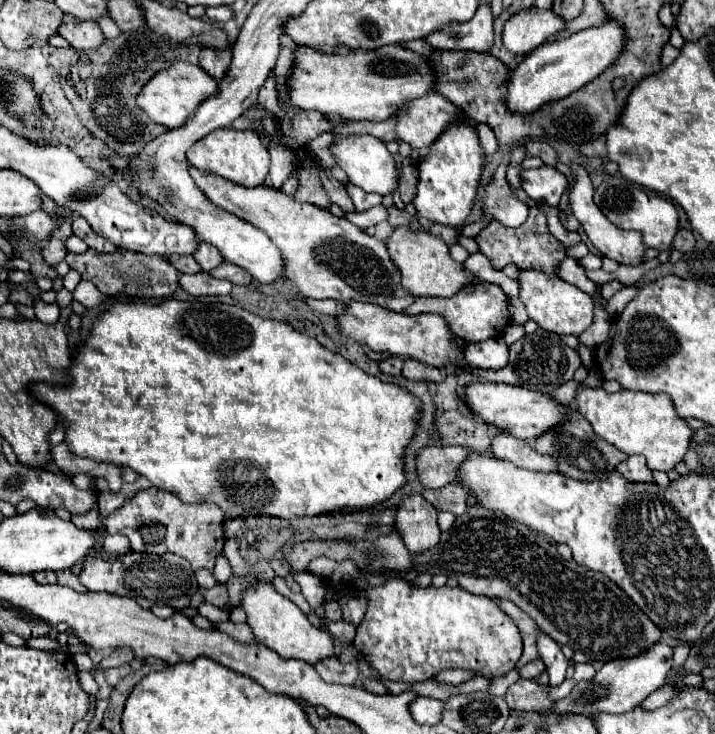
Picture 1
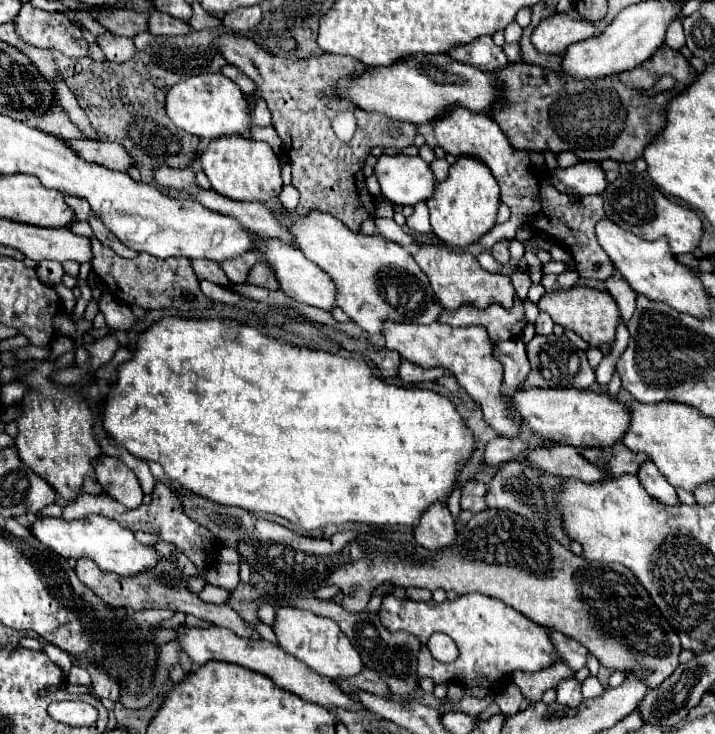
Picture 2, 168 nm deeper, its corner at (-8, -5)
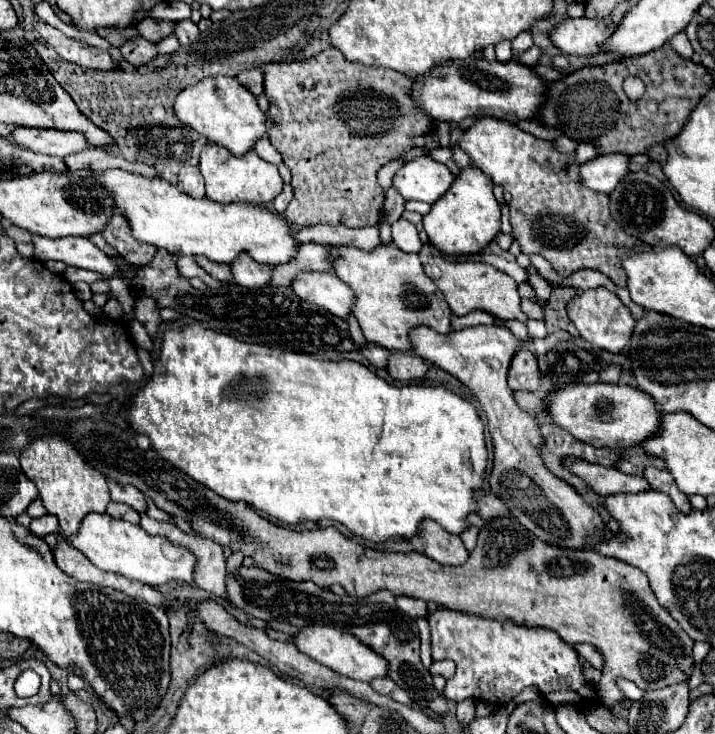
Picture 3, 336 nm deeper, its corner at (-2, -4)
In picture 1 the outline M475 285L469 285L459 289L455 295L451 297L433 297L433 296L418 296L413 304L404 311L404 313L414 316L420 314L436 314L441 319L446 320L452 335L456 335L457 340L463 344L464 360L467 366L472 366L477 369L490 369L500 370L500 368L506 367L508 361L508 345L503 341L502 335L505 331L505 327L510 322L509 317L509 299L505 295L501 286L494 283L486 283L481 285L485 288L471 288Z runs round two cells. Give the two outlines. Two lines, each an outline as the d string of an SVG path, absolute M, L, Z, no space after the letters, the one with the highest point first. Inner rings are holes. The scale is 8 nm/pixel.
M494 283L481 285L485 288L471 288L475 285L469 285L459 289L451 297L433 297L418 296L413 304L404 311L404 313L414 316L420 314L436 314L441 319L446 320L452 335L456 335L461 343L469 341L470 343L484 342L491 338L499 338L505 331L505 327L510 322L509 317L509 299L505 295L501 286Z
M502 337L478 343L464 341L462 344L467 366L477 369L500 370L507 365L509 349Z

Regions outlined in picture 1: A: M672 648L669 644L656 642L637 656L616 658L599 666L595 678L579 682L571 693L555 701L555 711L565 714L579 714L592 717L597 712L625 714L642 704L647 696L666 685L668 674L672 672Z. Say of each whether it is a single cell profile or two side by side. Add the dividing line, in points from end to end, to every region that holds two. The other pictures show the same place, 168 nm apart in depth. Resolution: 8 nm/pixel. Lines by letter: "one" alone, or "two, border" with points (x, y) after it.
A: one

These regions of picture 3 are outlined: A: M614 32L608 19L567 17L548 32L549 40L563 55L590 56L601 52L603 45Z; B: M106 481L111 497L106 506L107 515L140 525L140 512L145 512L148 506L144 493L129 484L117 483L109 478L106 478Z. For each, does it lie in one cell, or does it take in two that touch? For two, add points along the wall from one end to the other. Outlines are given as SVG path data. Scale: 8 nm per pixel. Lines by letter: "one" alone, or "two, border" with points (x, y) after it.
A: one
B: two, border (111, 501), (127, 503), (139, 513)

